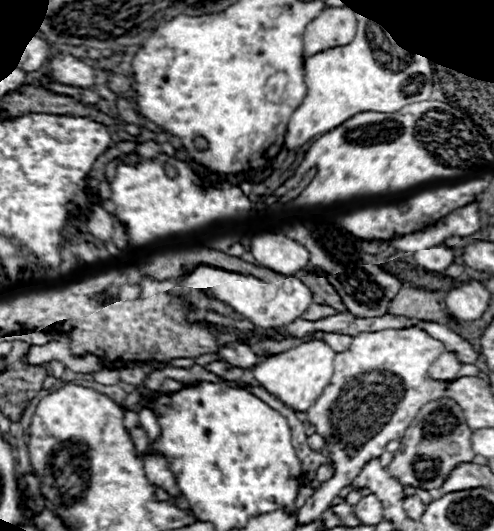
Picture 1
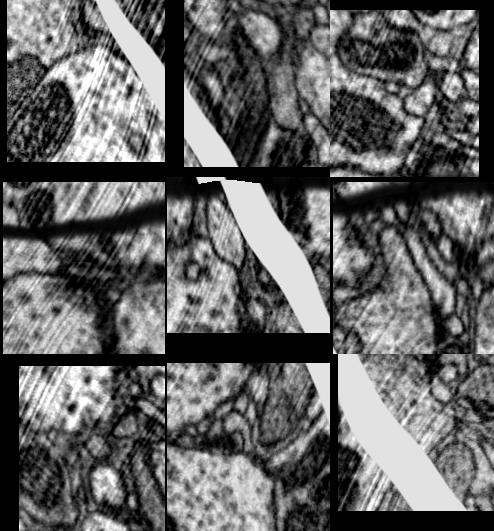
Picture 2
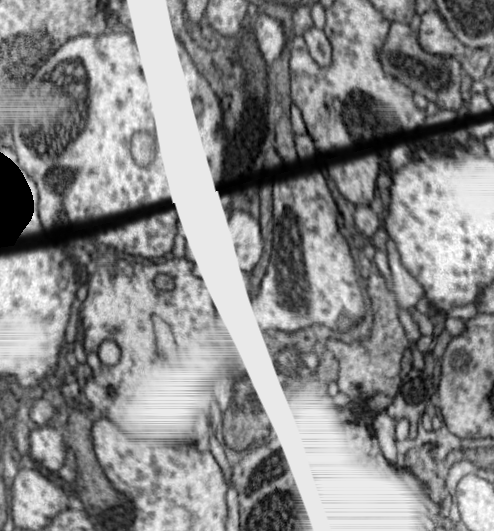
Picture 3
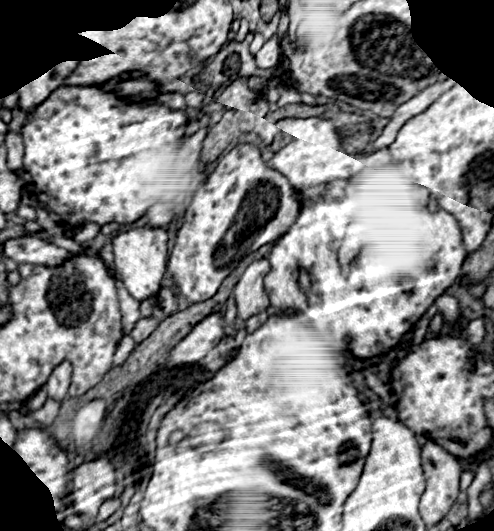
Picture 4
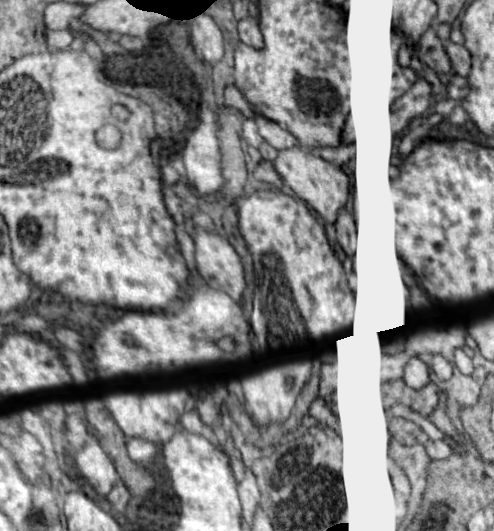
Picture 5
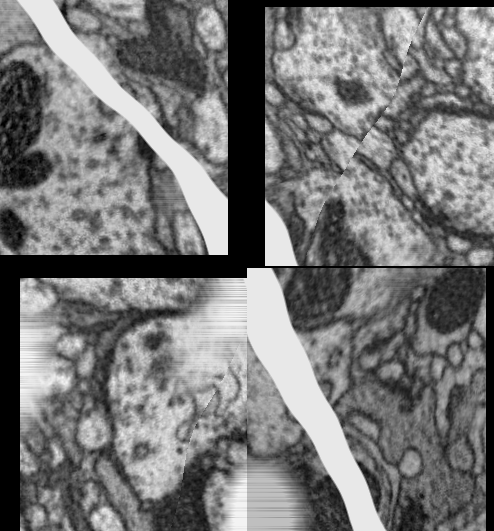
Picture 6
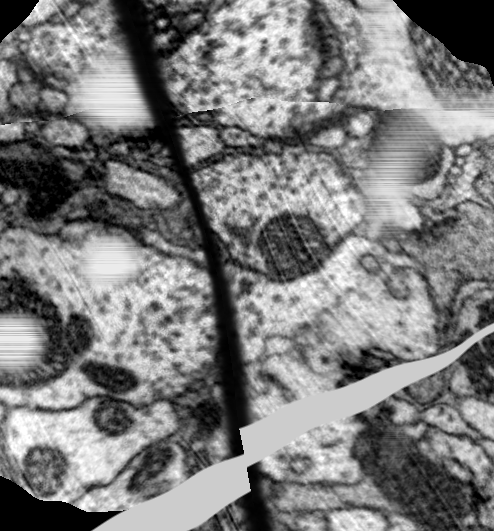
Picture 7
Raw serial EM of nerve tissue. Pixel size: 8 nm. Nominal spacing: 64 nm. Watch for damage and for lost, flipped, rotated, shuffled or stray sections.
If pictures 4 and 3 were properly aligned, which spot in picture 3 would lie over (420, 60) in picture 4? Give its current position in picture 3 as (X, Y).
(259, 525)

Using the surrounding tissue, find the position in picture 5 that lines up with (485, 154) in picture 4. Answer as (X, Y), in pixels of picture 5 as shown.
(172, 518)

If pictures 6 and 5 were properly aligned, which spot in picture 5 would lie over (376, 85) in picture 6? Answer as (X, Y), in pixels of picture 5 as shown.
(341, 87)

